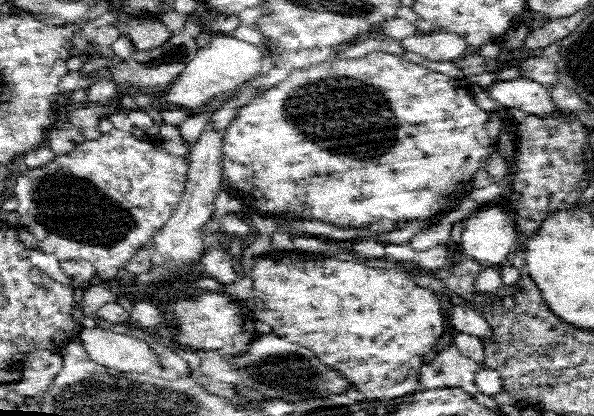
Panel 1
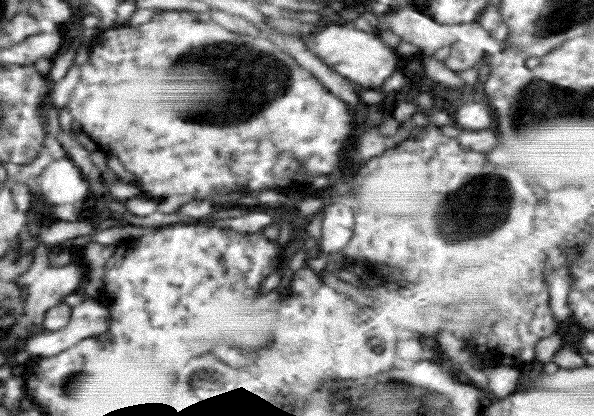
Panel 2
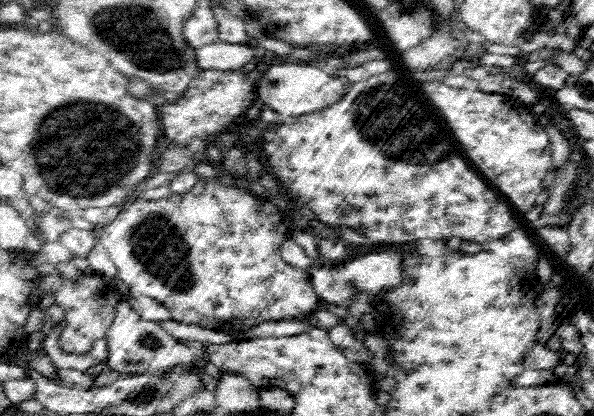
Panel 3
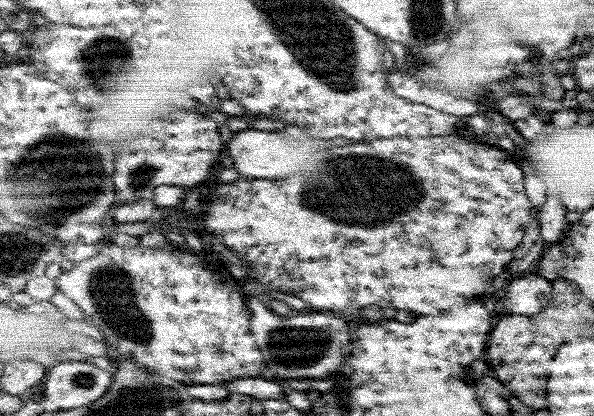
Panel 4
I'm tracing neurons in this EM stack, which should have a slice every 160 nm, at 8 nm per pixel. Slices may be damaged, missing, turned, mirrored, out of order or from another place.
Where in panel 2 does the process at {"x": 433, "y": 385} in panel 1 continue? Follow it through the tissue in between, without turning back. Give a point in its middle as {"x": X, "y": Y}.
{"x": 90, "y": 319}

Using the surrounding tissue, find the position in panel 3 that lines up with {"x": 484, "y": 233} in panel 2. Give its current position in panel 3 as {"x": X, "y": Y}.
{"x": 150, "y": 265}

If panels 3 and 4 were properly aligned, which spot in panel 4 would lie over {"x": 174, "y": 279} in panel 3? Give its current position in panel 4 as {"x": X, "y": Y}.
{"x": 127, "y": 320}

